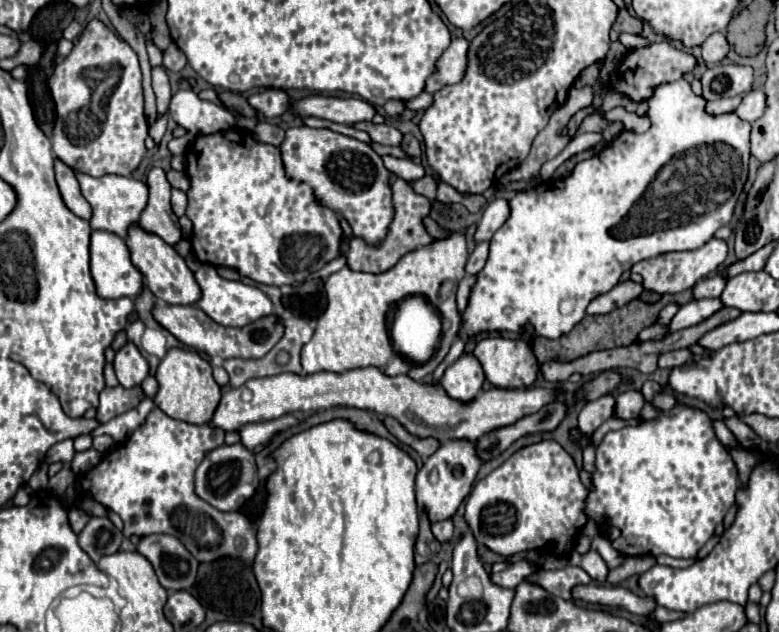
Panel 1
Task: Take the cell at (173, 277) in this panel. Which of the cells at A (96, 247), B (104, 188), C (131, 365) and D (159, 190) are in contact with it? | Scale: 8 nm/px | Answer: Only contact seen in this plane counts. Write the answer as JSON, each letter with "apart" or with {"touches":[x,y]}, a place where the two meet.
{"A":{"touches":[133,263]},"B":{"touches":[130,229]},"C":"apart","D":{"touches":[156,236]}}

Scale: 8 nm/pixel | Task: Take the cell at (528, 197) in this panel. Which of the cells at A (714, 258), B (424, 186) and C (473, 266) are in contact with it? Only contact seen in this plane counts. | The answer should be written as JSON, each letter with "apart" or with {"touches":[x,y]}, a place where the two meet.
{"A":{"touches":[671,251]},"B":"apart","C":{"touches":[487,258]}}

